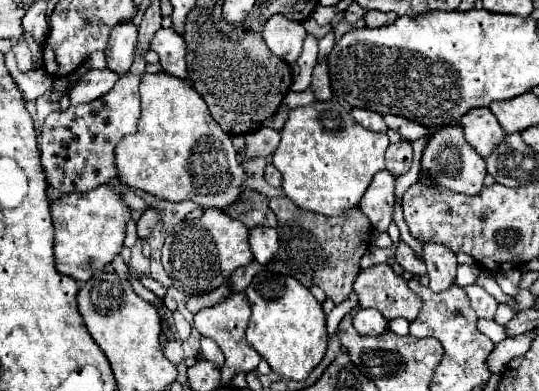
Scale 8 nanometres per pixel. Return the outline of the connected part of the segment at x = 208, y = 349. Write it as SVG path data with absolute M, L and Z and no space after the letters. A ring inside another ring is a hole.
M206 336L200 338L200 344L202 344L202 354L204 354L204 358L206 358L206 360L212 360L214 364L218 364L218 366L222 368L222 366L224 366L224 354L222 354L222 350L218 348L218 344L216 344L214 340L206 338Z

